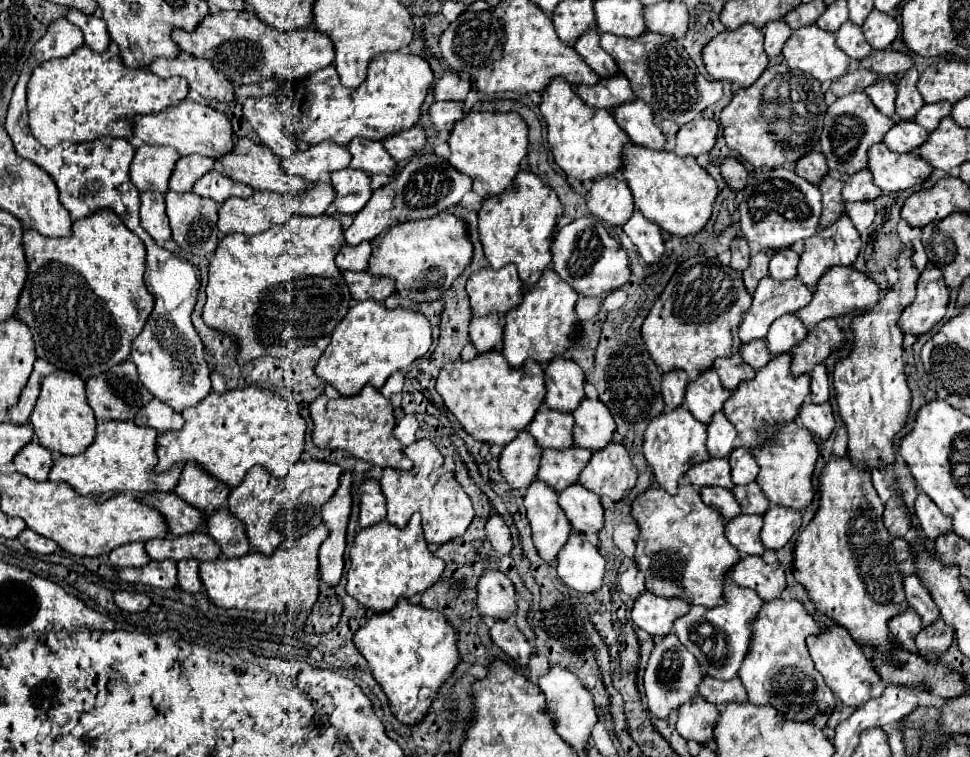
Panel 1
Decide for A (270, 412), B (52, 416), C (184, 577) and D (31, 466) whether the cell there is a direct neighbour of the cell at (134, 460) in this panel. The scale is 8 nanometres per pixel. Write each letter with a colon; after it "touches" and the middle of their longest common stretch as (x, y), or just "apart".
A: touches (157, 459)
B: touches (87, 447)
C: apart
D: touches (50, 470)

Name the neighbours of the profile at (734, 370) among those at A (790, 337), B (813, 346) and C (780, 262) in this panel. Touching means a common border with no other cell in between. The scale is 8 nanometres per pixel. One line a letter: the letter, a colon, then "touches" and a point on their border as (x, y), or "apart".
A: apart
B: apart
C: apart

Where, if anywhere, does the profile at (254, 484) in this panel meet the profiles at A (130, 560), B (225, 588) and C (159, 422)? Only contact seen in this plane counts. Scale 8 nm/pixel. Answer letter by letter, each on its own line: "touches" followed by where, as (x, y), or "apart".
A: apart
B: touches (263, 553)
C: apart

